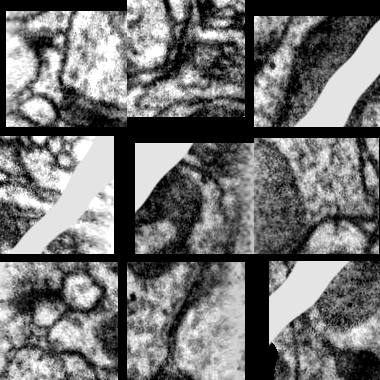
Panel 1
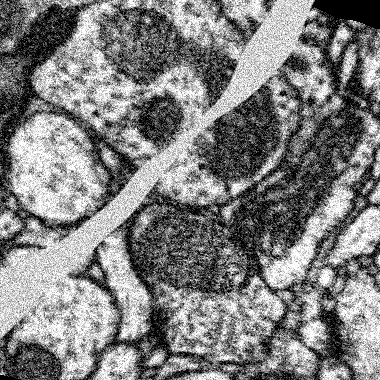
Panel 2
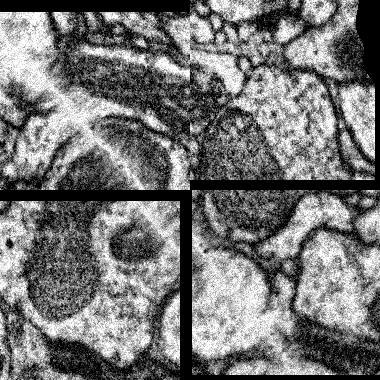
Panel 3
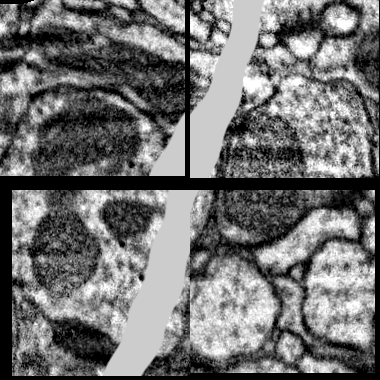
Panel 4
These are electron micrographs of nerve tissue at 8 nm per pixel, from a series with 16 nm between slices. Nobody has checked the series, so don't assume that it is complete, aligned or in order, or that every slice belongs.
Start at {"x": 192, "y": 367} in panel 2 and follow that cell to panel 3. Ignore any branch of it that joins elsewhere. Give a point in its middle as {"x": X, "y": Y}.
{"x": 354, "y": 158}

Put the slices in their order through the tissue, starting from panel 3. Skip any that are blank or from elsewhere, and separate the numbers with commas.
3, 1, 4, 2

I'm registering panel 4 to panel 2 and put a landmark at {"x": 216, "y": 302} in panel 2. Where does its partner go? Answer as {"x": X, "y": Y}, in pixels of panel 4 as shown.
{"x": 310, "y": 139}

